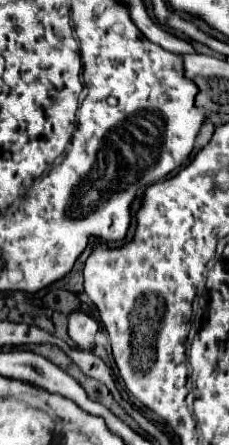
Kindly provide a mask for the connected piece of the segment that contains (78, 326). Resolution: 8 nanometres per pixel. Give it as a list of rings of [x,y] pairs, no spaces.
[[[75,311],[69,315],[69,337],[77,343],[79,349],[93,351],[97,331],[99,331],[99,325],[91,317],[87,317],[85,313]]]

